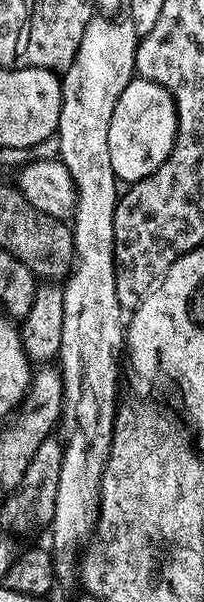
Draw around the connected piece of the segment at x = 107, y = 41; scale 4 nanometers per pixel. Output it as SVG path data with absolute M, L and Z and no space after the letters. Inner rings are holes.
M95 17L87 25L87 29L83 33L83 41L79 41L79 53L75 53L75 61L71 65L71 69L64 71L61 79L61 112L59 113L59 125L55 134L59 141L59 158L61 162L67 165L77 190L77 208L71 220L75 262L71 268L71 274L63 287L65 304L63 305L63 329L61 330L61 354L59 356L59 367L63 372L65 381L65 408L61 410L61 421L59 424L60 430L65 430L65 435L63 434L65 456L63 457L63 469L59 469L59 485L55 493L55 513L53 514L51 524L51 532L53 531L53 544L51 544L53 564L57 570L57 578L61 581L71 578L72 575L74 578L75 572L79 567L79 548L92 536L96 528L97 514L101 508L101 474L105 471L105 462L109 460L109 449L113 445L114 414L115 408L119 403L119 399L117 399L117 354L120 351L122 354L123 348L127 343L127 315L117 296L117 265L113 254L115 253L115 209L117 208L117 200L119 198L119 180L116 173L111 169L111 149L107 149L107 129L111 129L111 113L115 113L115 105L119 101L119 93L123 93L123 89L127 89L127 85L135 78L135 53L137 52L138 42L139 37L127 17Z

